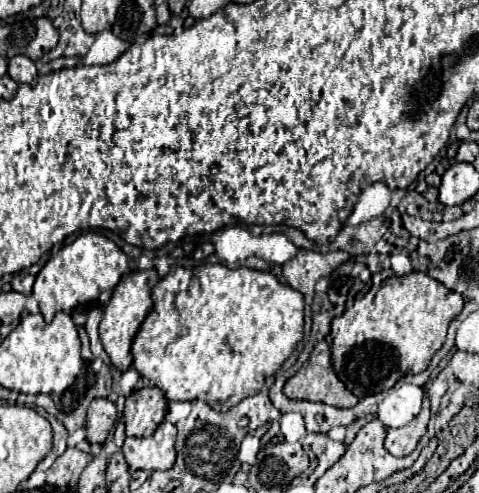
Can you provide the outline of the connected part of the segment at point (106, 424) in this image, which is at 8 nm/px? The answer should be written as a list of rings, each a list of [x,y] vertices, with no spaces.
[[[94,399],[88,409],[88,421],[86,421],[86,439],[90,443],[102,445],[108,437],[108,433],[114,429],[116,423],[116,405],[110,399]]]

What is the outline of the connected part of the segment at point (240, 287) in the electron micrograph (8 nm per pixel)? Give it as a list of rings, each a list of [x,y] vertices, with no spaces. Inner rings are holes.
[[[174,265],[170,269],[170,273],[158,281],[152,289],[152,301],[154,301],[154,309],[150,311],[150,315],[144,319],[134,343],[132,343],[132,355],[134,355],[134,369],[150,381],[150,385],[160,387],[168,401],[194,401],[194,399],[202,399],[206,401],[214,411],[228,411],[230,407],[238,405],[242,399],[256,395],[266,377],[274,375],[274,371],[278,371],[282,367],[282,363],[290,357],[290,353],[296,349],[296,345],[302,341],[304,337],[304,297],[300,295],[300,291],[292,289],[290,285],[284,285],[278,281],[278,277],[272,271],[258,271],[258,269],[248,269],[248,267],[236,267],[230,269],[226,265],[198,265],[192,269],[184,269],[180,265]]]

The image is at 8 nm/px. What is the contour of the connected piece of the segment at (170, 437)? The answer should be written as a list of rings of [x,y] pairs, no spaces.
[[[164,421],[150,437],[126,437],[122,445],[122,453],[130,467],[130,473],[142,471],[158,471],[170,469],[176,461],[174,451],[176,441],[176,427]]]

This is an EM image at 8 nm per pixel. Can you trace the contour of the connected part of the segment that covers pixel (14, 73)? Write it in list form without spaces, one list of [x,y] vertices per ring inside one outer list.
[[[16,55],[16,57],[10,59],[10,63],[8,63],[8,75],[16,83],[26,83],[30,87],[34,87],[36,81],[38,81],[38,69],[36,69],[36,65],[28,57],[24,57],[24,55]]]

